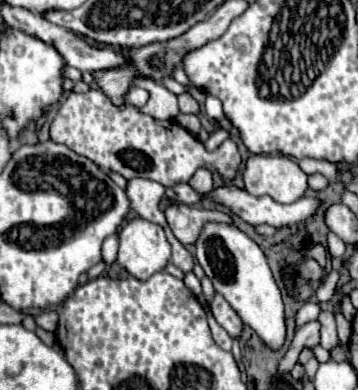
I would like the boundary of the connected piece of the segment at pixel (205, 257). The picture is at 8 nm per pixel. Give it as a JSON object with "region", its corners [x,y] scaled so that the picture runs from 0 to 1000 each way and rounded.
{"region":[[[584,567],[567,577],[545,618],[545,664],[567,685],[573,705],[589,715],[601,746],[634,767],[634,777],[662,797],[662,808],[751,890],[785,890],[796,874],[791,767],[729,633],[668,582],[645,572]]]}

